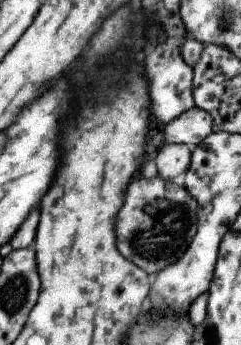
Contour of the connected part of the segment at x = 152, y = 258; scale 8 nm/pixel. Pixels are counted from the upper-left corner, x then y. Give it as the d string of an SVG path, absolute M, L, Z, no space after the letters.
M160 177L151 178L133 178L133 182L125 190L125 202L117 214L115 220L115 234L117 234L117 248L119 252L135 262L139 268L143 268L147 275L159 273L169 264L178 262L185 255L187 248L194 240L198 232L198 205L195 198L181 186L171 181L162 180Z

